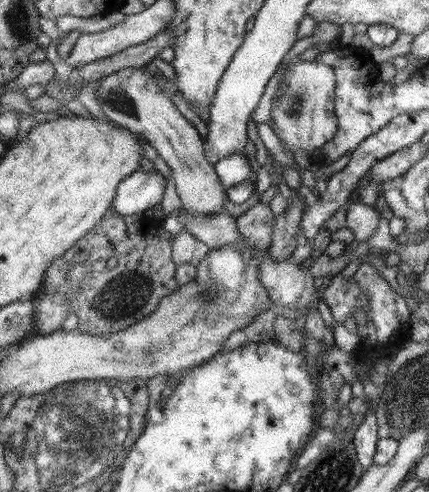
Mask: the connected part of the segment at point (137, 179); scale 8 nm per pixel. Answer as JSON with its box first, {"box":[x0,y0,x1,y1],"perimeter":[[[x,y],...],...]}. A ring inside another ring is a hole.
{"box":[110,169,167,216],"perimeter":[[[138,169],[119,183],[117,195],[110,209],[115,210],[121,216],[150,212],[155,205],[163,203],[166,186],[167,181],[159,171],[152,173]]]}

